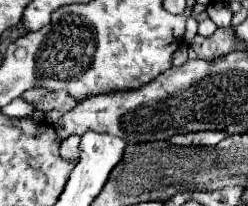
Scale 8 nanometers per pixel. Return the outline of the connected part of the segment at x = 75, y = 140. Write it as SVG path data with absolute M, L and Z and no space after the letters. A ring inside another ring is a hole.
M72 136L72 138L66 138L62 144L60 144L60 156L66 160L66 162L74 162L78 160L78 144L80 144L80 136Z

